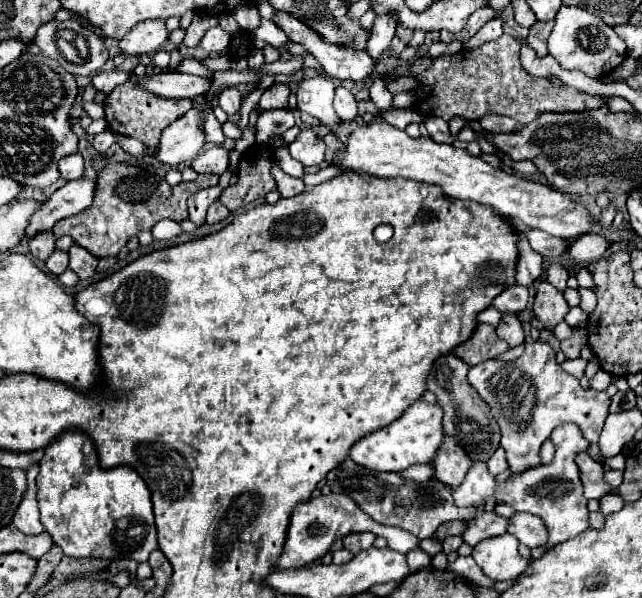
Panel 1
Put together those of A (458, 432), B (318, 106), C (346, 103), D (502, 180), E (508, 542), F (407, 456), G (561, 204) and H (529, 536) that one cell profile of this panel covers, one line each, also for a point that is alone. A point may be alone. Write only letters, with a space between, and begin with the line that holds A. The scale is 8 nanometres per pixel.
A
B
C
D G
E
F
H

